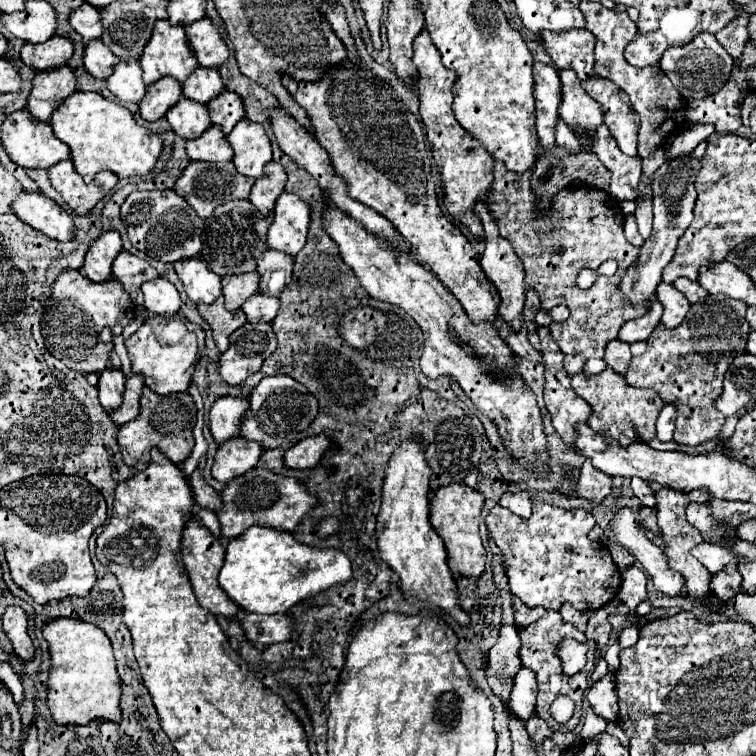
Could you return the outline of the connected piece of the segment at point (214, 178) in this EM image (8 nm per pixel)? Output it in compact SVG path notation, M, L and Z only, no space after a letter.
M228 160L228 162L190 162L182 170L182 176L176 180L174 190L196 210L198 216L208 218L216 206L220 206L228 200L248 198L252 184L254 184L254 180L248 176L242 176L236 170L236 166L232 164L232 160Z

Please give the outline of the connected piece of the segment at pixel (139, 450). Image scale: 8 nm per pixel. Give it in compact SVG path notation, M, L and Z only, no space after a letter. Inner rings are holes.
M146 386L140 398L140 414L128 424L120 426L118 444L122 458L130 468L144 470L150 464L150 450L156 446L174 464L182 464L194 448L194 436L192 436L194 426L196 426L196 406L194 406L194 398L188 392L160 396Z

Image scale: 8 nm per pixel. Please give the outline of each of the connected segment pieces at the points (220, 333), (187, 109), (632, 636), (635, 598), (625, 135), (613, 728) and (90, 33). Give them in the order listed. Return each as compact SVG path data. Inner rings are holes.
M222 296L212 304L200 302L198 304L198 312L210 322L212 334L214 334L214 340L216 340L216 346L218 346L220 352L224 352L228 348L228 344L230 344L228 336L246 322L246 316L244 316L242 310L228 312L224 308L224 298Z
M180 98L166 114L172 130L184 138L198 138L212 122L206 104L196 104L194 100Z
M628 626L628 628L624 628L620 634L618 634L618 642L620 642L620 646L622 648L630 648L630 646L634 646L636 642L638 642L638 634L640 634L640 626Z
M636 564L622 570L622 586L618 598L628 604L630 612L634 612L636 606L646 600L646 574Z
M600 76L584 80L582 88L604 108L604 124L618 142L618 148L628 156L636 156L636 136L640 128L640 118L636 116L628 94Z
M608 722L606 732L608 732L608 734L612 734L612 736L616 736L616 738L626 746L626 748L630 746L630 738L626 736L626 732L620 728L620 724L618 724L618 722Z
M84 2L82 6L78 6L72 14L70 14L70 24L72 28L84 38L84 44L88 44L94 38L102 36L102 18L100 18L100 10L88 2Z

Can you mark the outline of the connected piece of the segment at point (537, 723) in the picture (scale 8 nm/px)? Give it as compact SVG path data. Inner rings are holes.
M536 712L528 718L528 722L526 722L526 730L528 730L530 738L532 738L534 742L538 742L538 744L542 744L542 740L546 740L546 738L552 736L552 730L548 728L548 724L546 724Z

